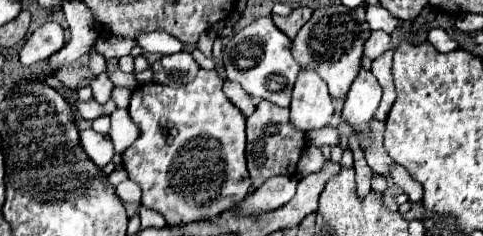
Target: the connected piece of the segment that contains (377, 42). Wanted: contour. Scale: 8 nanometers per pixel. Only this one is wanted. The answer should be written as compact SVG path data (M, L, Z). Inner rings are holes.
M373 31L371 37L367 39L367 45L365 45L365 55L375 61L377 57L381 57L385 51L389 51L393 45L391 45L391 35L383 33L383 31Z

